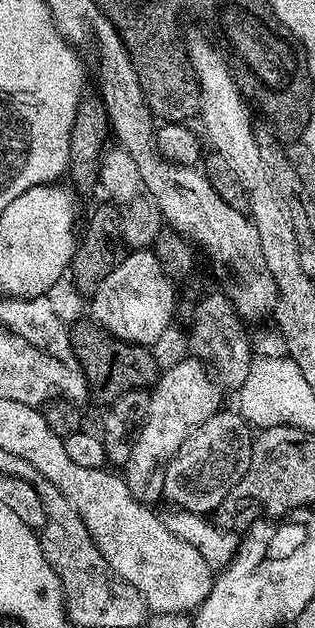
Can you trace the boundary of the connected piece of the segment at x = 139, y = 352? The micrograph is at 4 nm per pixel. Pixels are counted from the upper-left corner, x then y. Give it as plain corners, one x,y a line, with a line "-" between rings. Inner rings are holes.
97,323
87,324
74,324
69,333
69,342
73,344
73,353
81,362
88,392
93,392
104,403
112,403
127,395
127,391
148,390
157,384
157,361
149,354
150,350
146,346
120,341
114,333
108,333

